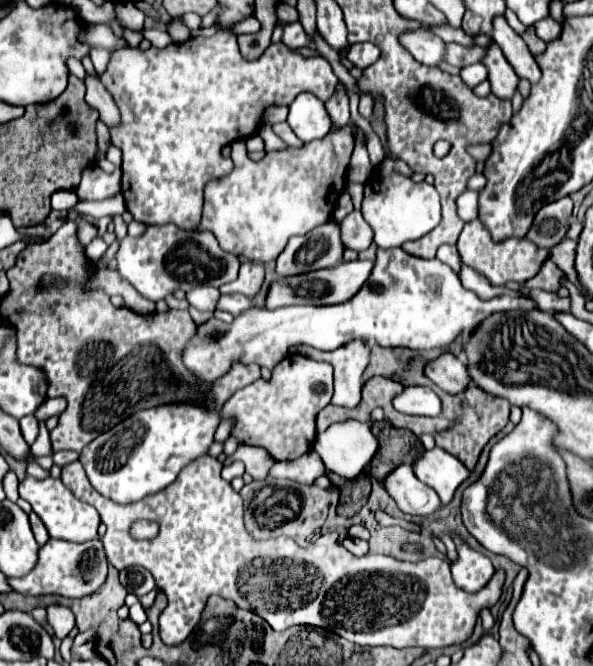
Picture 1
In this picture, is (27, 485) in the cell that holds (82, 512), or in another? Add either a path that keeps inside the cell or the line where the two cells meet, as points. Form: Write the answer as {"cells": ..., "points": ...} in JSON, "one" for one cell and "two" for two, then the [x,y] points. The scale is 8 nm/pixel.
{"cells":"one","points":[[76,527],[56,514],[52,508]]}

